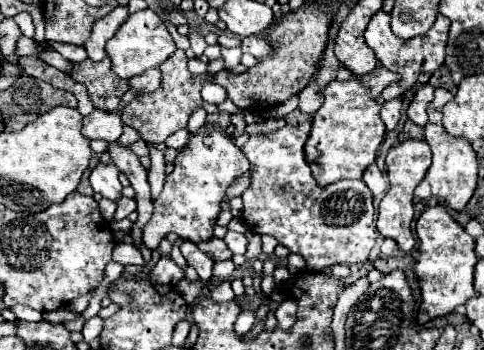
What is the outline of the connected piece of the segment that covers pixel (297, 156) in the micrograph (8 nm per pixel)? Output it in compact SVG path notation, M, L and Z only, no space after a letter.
M284 125L282 129L264 133L264 135L250 135L244 143L242 151L250 161L250 185L242 193L242 219L244 223L258 235L272 235L292 253L298 253L306 259L306 263L322 271L326 267L338 263L362 263L368 261L368 253L374 247L376 239L376 223L374 223L374 207L372 207L372 193L364 185L364 181L338 181L328 187L318 187L310 167L304 157L304 143L308 135L298 127Z

